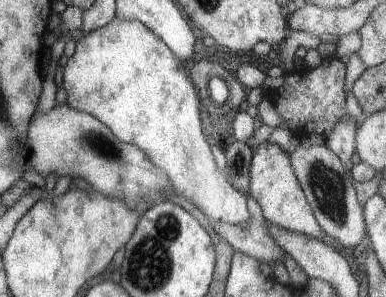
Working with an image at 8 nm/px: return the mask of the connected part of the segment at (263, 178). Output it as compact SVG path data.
M266 140L258 145L250 166L248 191L250 191L249 197L252 197L260 205L263 216L272 225L276 225L280 229L294 231L294 233L304 233L314 239L322 240L324 237L325 230L322 229L313 212L313 206L305 196L304 187L294 170L291 154L275 143Z

